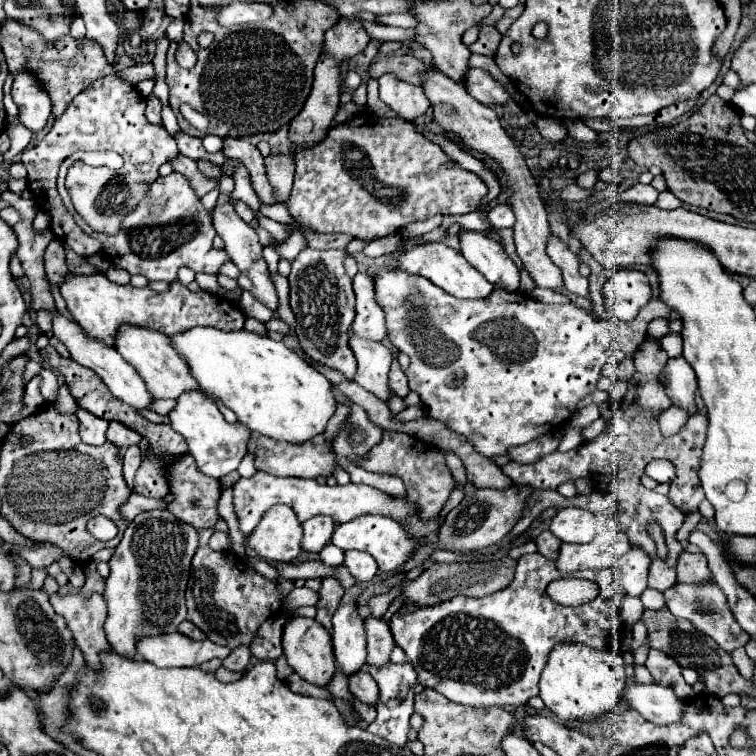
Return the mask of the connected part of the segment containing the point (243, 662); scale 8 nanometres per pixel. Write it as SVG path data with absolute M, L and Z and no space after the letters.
M241 646L241 648L235 648L225 660L223 660L223 666L231 672L243 672L247 666L249 666L249 660L251 660L251 652L249 648Z

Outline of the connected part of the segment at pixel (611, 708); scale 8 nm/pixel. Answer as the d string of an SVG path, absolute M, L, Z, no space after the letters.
M557 644L541 674L541 698L545 706L561 720L597 720L599 716L613 714L623 698L627 676L621 656L611 652L593 652L583 644Z

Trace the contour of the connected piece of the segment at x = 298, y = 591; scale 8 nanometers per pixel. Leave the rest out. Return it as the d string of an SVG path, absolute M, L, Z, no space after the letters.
M303 586L303 588L295 588L295 590L285 598L285 608L287 608L289 612L293 612L293 610L297 610L297 608L301 608L301 606L315 606L317 600L319 600L319 594Z

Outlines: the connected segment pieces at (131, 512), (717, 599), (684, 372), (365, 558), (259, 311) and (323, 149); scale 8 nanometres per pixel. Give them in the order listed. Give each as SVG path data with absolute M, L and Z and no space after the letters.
M133 492L129 496L129 502L125 506L121 506L121 516L125 516L125 520L133 520L139 512L149 512L149 510L155 510L155 508L167 510L167 502L165 500L153 500L153 498L137 496Z
M709 582L705 586L675 584L673 588L665 590L663 596L665 596L665 606L671 610L671 614L695 624L697 630L711 636L723 650L731 652L731 650L747 644L749 636L745 636L745 632L741 632L741 626L733 620L733 614L729 612L729 604L725 600L725 594L721 592L721 588L717 588L715 582Z
M683 356L671 358L667 362L667 366L661 370L659 382L663 384L667 396L671 398L671 402L675 406L685 408L689 414L697 412L695 406L695 390L697 390L697 378L693 368L687 364L687 360Z
M357 550L345 552L345 566L351 572L351 576L359 582L369 582L377 574L377 564L373 556Z
M243 292L239 304L241 304L241 310L243 310L247 316L259 320L261 324L269 322L269 320L273 318L273 314L275 314L273 310L265 308L265 304L261 304L259 300L253 300L253 294L251 294L251 292Z
M359 112L345 124L333 126L321 144L295 154L295 184L287 208L301 228L313 228L325 234L347 232L367 242L435 214L469 214L477 210L477 204L487 194L487 186L477 174L467 172L457 164L445 166L445 156L439 152L441 148L417 132L413 124L403 122L401 118L377 118L371 112Z

